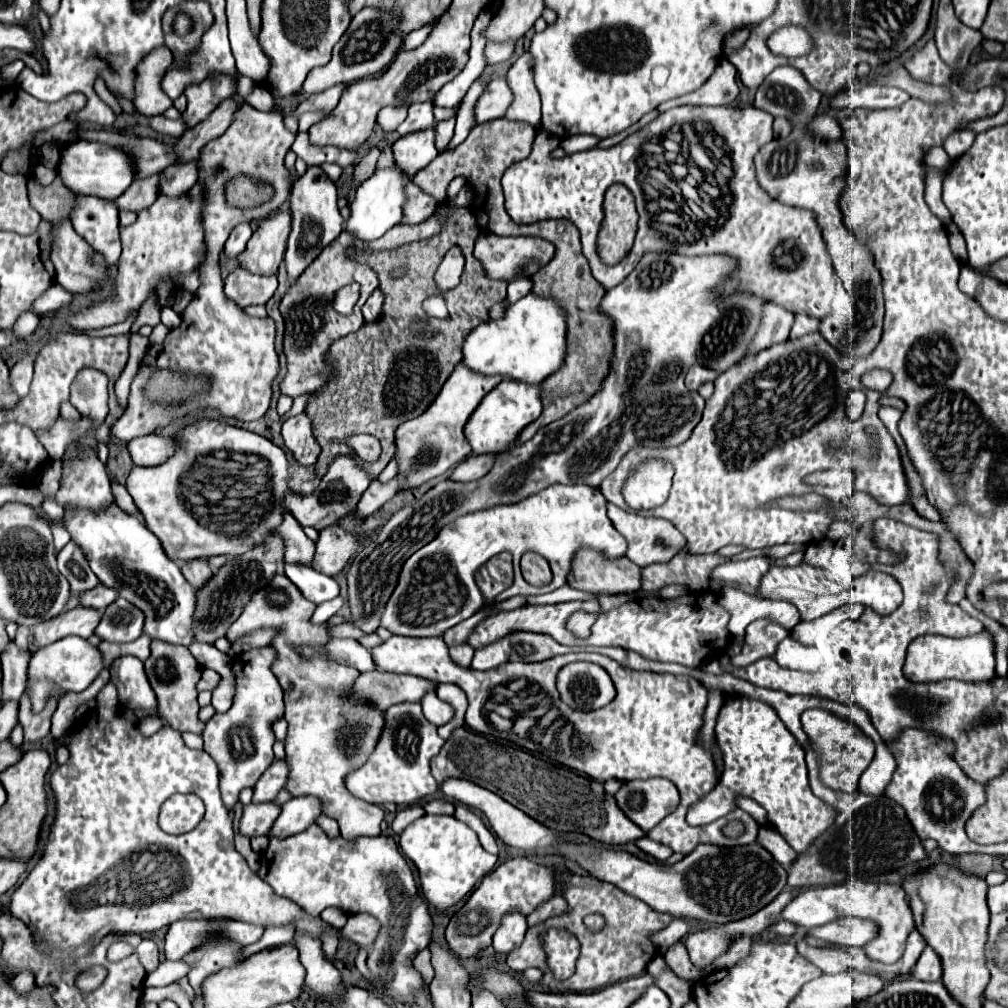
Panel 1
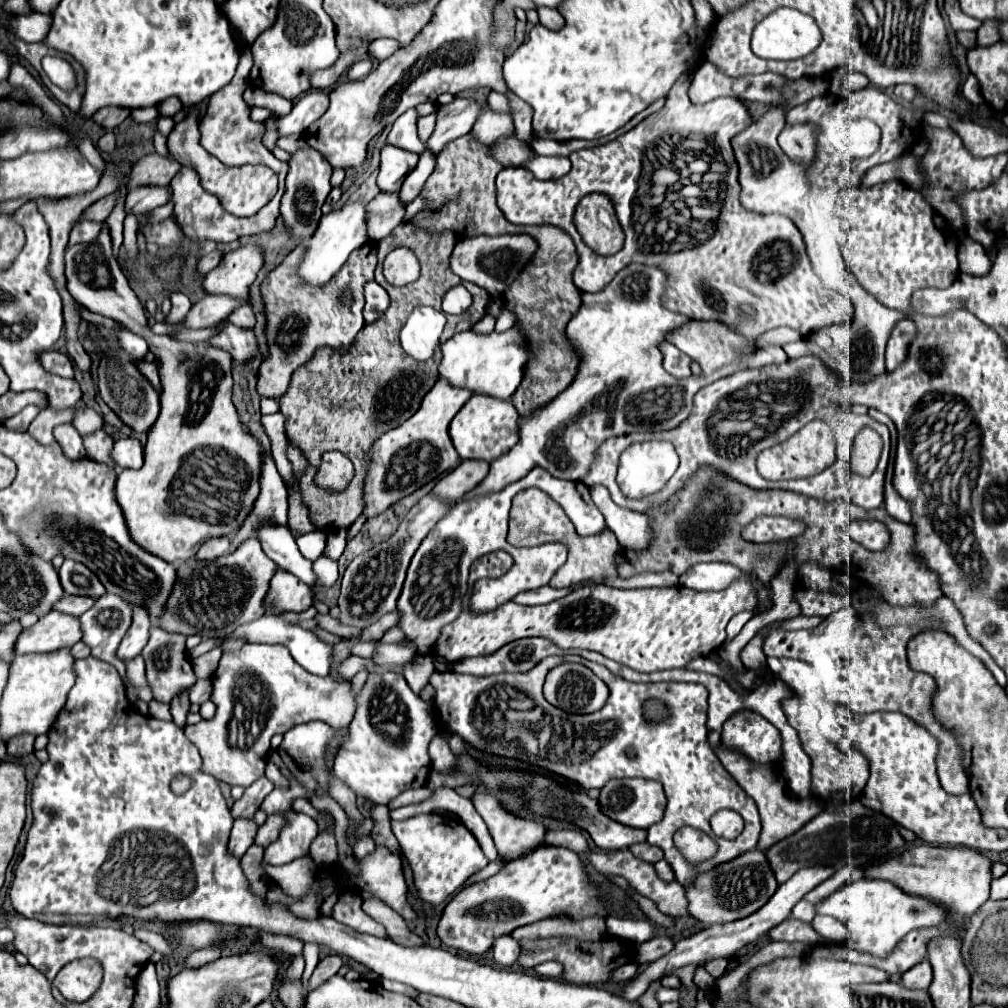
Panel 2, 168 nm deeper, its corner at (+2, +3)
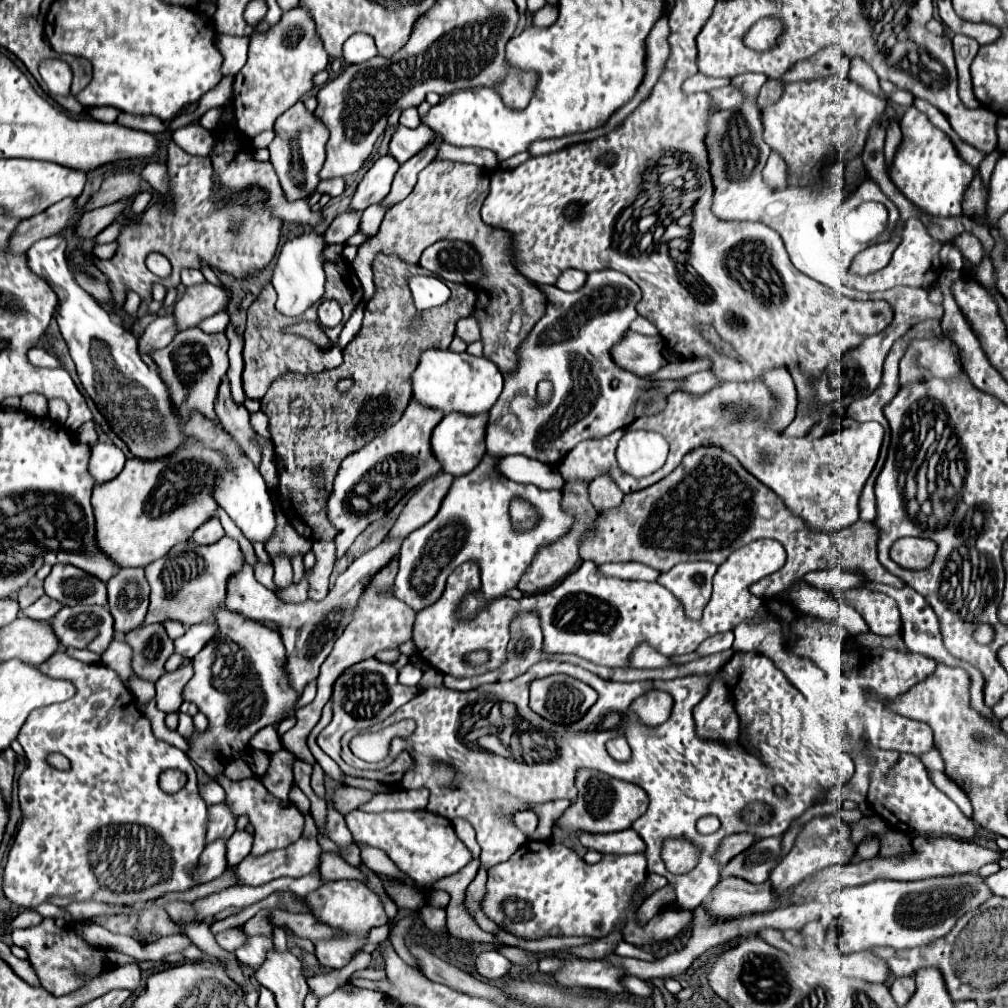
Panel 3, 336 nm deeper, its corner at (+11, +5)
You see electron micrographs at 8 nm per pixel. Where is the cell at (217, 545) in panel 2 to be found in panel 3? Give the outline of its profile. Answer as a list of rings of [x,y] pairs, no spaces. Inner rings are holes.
[[[213,517],[213,519],[209,519],[207,523],[203,523],[203,527],[199,527],[199,531],[195,531],[193,541],[195,541],[197,545],[213,545],[213,543],[217,543],[223,535],[225,535],[225,531],[223,531],[219,519]]]

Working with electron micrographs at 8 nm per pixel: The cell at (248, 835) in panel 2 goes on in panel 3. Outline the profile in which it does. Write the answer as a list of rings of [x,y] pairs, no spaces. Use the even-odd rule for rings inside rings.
[[[215,839],[209,843],[199,857],[199,871],[195,871],[195,877],[199,883],[207,883],[217,879],[227,869],[227,839]]]

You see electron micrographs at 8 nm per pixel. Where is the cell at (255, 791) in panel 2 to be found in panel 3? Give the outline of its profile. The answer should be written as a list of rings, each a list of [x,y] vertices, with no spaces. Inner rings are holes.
[[[217,803],[209,807],[211,823],[207,831],[207,843],[219,839],[219,837],[231,837],[235,833],[235,815],[231,813],[231,807],[227,803]]]

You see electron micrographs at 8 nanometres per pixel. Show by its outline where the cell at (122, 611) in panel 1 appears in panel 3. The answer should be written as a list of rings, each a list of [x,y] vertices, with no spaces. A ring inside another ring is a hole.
[[[105,605],[63,607],[53,617],[53,631],[63,647],[89,649],[103,655],[113,641],[113,617]]]

